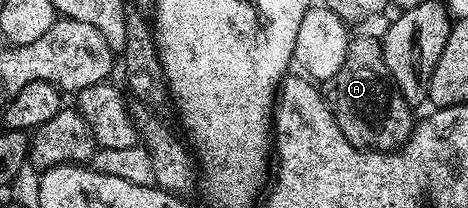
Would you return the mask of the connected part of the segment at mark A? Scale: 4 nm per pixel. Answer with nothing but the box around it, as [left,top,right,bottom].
[324,36,413,151]

